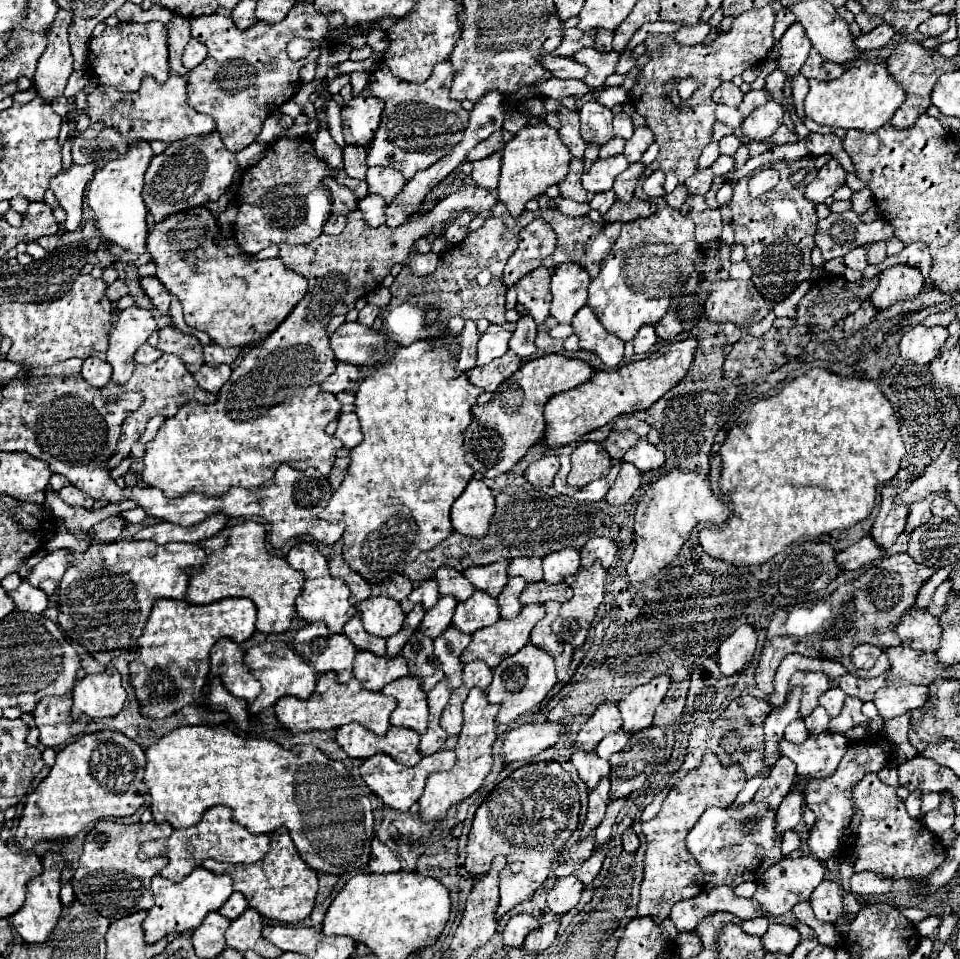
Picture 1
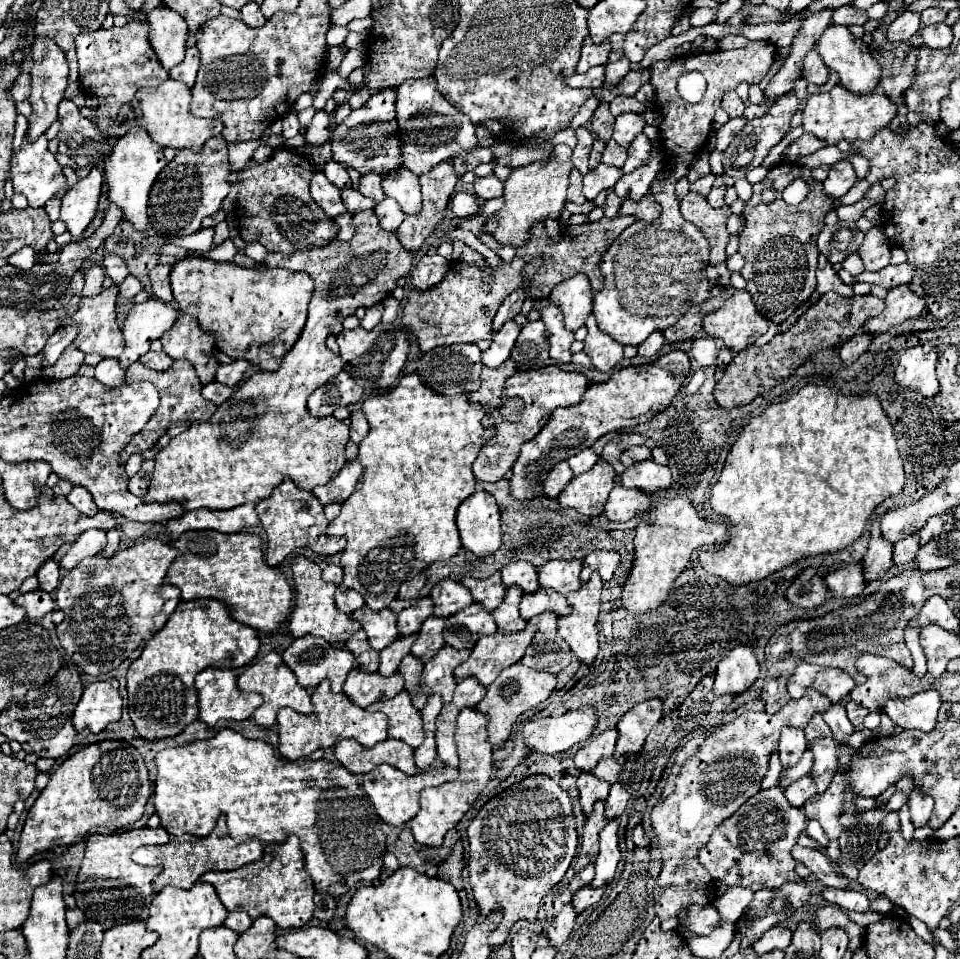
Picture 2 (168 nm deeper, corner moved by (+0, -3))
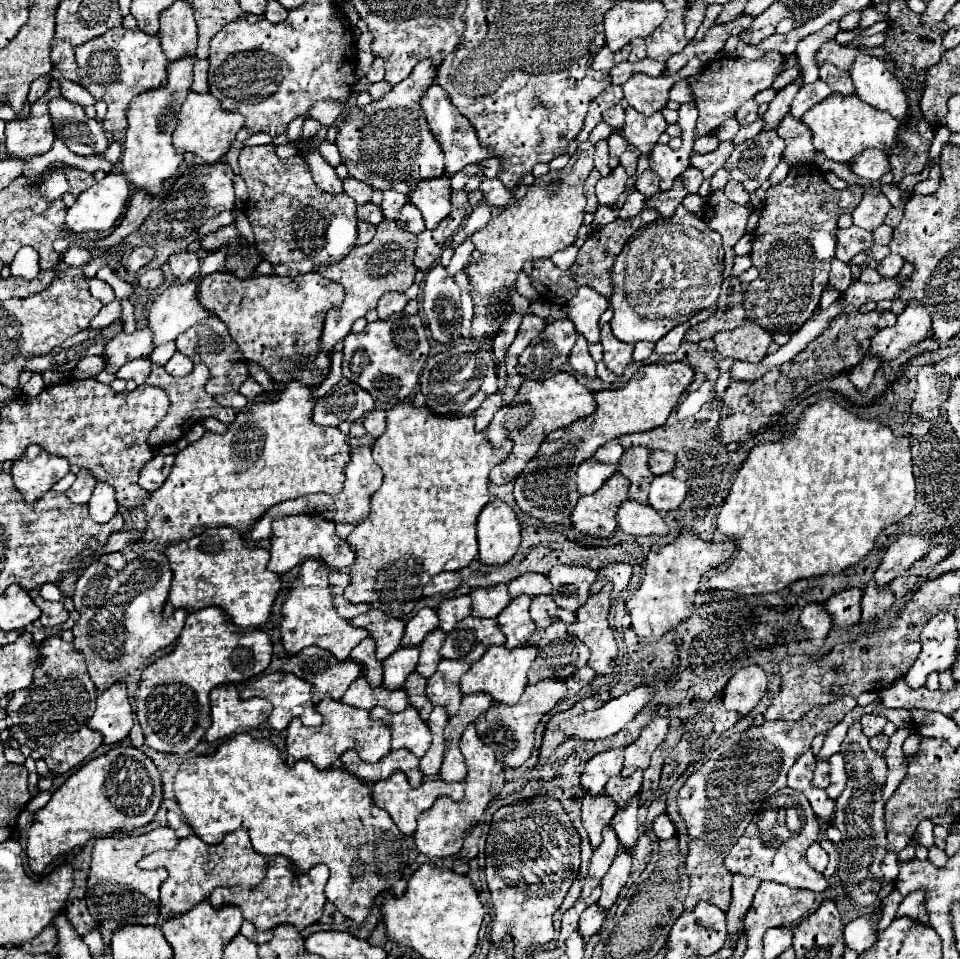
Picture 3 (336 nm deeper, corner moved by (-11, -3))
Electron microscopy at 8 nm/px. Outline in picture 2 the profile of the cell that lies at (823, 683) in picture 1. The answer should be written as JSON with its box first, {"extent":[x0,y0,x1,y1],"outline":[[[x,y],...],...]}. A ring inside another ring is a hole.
{"extent":[653,689,833,931],"outline":[[[809,689],[803,699],[791,699],[779,713],[743,713],[731,723],[717,727],[697,749],[693,757],[685,761],[679,777],[675,779],[673,793],[653,807],[653,831],[659,839],[663,853],[663,869],[655,887],[655,911],[661,919],[661,929],[671,931],[677,927],[677,915],[685,905],[711,905],[715,899],[715,881],[709,871],[699,863],[697,851],[709,843],[709,835],[733,815],[749,797],[761,789],[769,755],[777,751],[781,727],[801,727],[809,723],[815,713],[825,713],[833,701],[819,691]]]}

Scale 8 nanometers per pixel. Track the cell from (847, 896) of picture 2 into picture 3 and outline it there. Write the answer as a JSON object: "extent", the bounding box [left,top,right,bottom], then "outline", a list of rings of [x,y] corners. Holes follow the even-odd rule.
{"extent":[724,787,832,893],"outline":[[[782,787],[754,815],[744,835],[736,841],[736,845],[726,855],[724,867],[732,875],[758,877],[760,881],[776,881],[794,889],[810,889],[814,893],[832,891],[826,877],[816,873],[806,863],[804,857],[806,849],[814,841],[818,841],[818,833],[820,833],[820,821],[814,815],[808,799],[800,791]]]}

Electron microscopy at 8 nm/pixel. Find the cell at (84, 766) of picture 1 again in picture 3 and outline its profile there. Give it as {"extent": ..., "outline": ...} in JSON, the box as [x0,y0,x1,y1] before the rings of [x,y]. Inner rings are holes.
{"extent":[26,745,160,873],"outline":[[[118,745],[108,753],[98,755],[72,773],[66,783],[52,793],[52,799],[36,813],[26,845],[30,869],[34,873],[42,873],[56,855],[68,853],[74,847],[84,847],[92,837],[132,833],[134,829],[148,825],[160,803],[160,773],[152,759],[148,759],[140,749]]]}

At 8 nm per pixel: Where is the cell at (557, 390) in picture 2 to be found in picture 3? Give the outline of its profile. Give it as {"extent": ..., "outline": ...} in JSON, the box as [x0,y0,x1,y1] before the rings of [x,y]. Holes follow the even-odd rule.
{"extent":[486,371,596,485],"outline":[[[558,371],[552,377],[544,379],[544,381],[536,381],[536,379],[526,379],[520,387],[520,391],[516,393],[512,405],[504,405],[492,419],[492,423],[486,429],[486,435],[490,437],[490,441],[494,441],[496,445],[500,445],[500,441],[512,439],[514,447],[512,453],[506,457],[506,461],[498,463],[492,471],[490,471],[490,483],[494,485],[504,485],[508,481],[514,481],[520,471],[526,467],[526,463],[536,455],[540,443],[546,439],[546,435],[550,431],[562,429],[566,425],[570,425],[572,421],[590,415],[596,409],[596,399],[594,393],[588,391],[584,385],[580,385],[576,381],[574,375]]]}

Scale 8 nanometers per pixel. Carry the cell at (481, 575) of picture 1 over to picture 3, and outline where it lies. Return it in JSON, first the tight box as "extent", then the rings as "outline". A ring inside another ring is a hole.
{"extent":[470,583,510,617],"outline":[[[504,583],[494,587],[478,587],[470,593],[470,597],[472,597],[472,615],[476,617],[496,617],[510,603],[510,595]]]}

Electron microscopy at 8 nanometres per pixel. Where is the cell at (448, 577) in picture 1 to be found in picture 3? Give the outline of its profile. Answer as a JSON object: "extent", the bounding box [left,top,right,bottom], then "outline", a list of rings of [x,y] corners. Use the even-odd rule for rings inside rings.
{"extent":[438,595,472,633],"outline":[[[460,595],[460,597],[450,597],[450,599],[444,599],[438,607],[438,617],[440,617],[440,629],[444,629],[446,633],[452,631],[452,627],[468,617],[472,613],[472,599],[470,595]]]}

